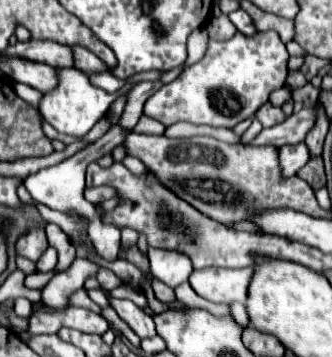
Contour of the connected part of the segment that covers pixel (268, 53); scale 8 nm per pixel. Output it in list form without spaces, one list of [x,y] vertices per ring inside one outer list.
[[[237,32],[225,42],[209,38],[205,56],[197,64],[185,68],[179,78],[165,84],[145,102],[145,116],[155,118],[165,126],[183,120],[191,124],[233,128],[245,118],[255,116],[255,112],[269,100],[271,90],[285,84],[287,60],[287,48],[276,32],[259,32],[251,38]]]

